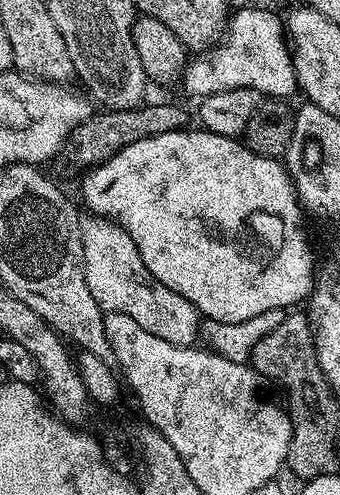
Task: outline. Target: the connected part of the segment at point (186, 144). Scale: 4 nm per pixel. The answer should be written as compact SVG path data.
M184 127L177 131L169 131L165 135L157 135L149 139L141 139L141 143L129 143L117 155L113 155L103 165L96 165L83 181L83 201L90 212L97 217L106 217L108 221L116 221L133 239L145 267L158 281L165 283L177 295L189 299L193 307L208 322L245 323L245 319L253 319L253 315L261 315L264 311L274 309L290 310L298 301L303 302L310 296L315 287L317 257L311 254L311 245L307 242L307 233L303 230L305 214L303 206L297 203L295 182L287 174L284 162L274 157L262 157L243 144L242 140L216 133L208 133L202 127Z

